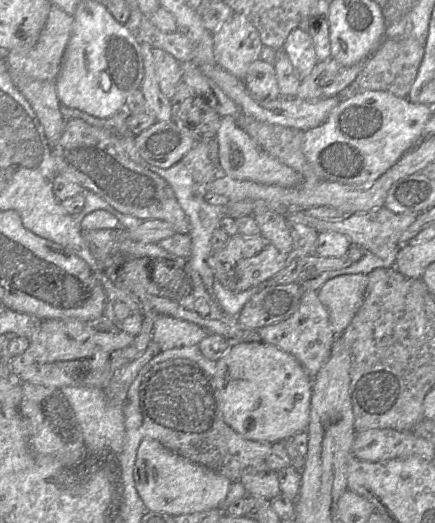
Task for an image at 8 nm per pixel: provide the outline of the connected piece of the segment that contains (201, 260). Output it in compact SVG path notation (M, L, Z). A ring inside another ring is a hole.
M182 160L167 169L158 168L156 166L150 166L149 168L168 182L173 189L180 207L189 218L190 231L188 235L191 238L191 255L188 261L191 267L199 273L207 291L212 295L215 277L208 264L208 259L212 254L211 238L213 232L216 229L220 229L220 221L226 216L227 207L211 205L204 200L203 187L194 181L192 175L182 163Z

